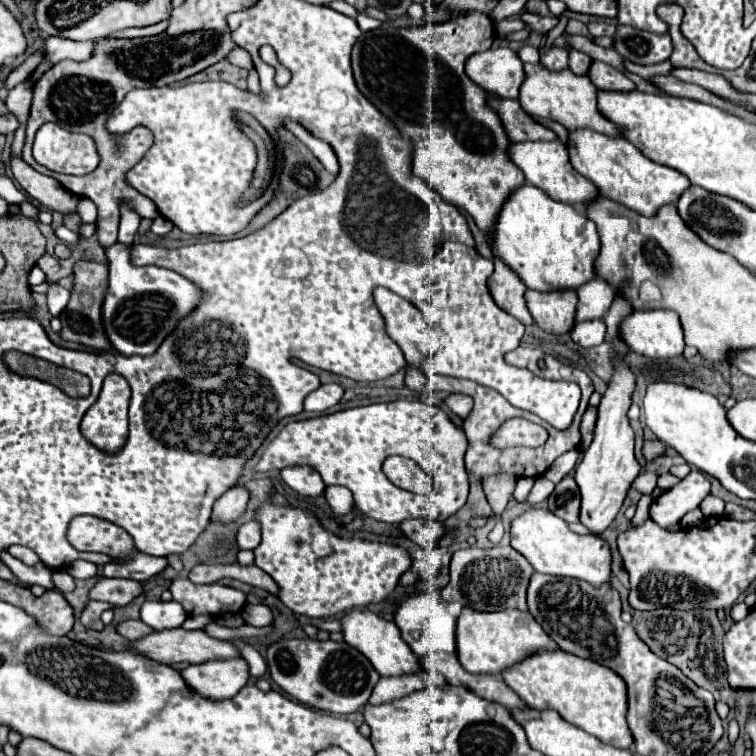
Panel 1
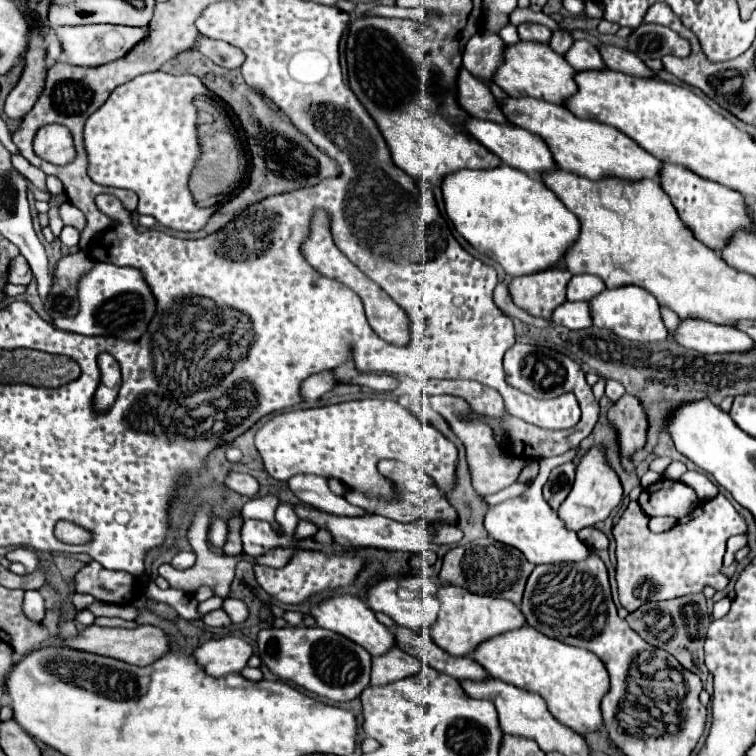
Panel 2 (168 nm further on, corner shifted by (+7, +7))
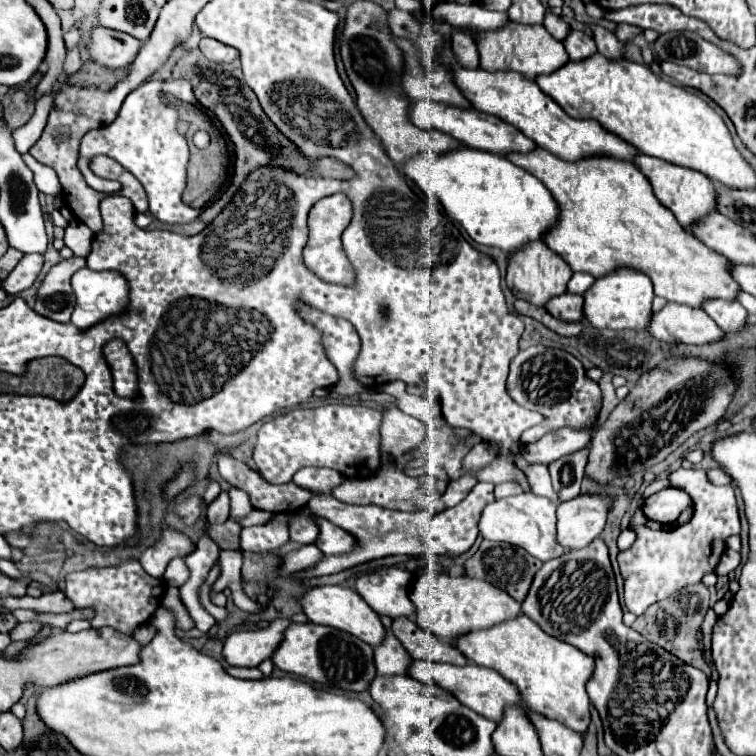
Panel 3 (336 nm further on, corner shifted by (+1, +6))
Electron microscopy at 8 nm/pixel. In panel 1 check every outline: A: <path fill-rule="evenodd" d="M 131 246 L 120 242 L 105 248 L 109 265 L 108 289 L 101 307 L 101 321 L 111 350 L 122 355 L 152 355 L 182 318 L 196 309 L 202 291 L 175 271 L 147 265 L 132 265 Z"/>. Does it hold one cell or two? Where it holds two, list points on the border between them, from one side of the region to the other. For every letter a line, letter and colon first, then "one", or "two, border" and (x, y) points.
A: one

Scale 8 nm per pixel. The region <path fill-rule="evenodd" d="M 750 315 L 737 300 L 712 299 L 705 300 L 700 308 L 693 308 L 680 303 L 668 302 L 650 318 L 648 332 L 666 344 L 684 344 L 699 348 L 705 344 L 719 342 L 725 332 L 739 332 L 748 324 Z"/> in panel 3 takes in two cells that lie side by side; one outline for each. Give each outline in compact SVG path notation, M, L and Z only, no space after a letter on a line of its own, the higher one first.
M705 300L700 309L705 311L724 332L739 332L750 319L747 310L737 300Z
M672 302L653 312L648 332L659 342L695 348L719 342L725 333L702 309Z

